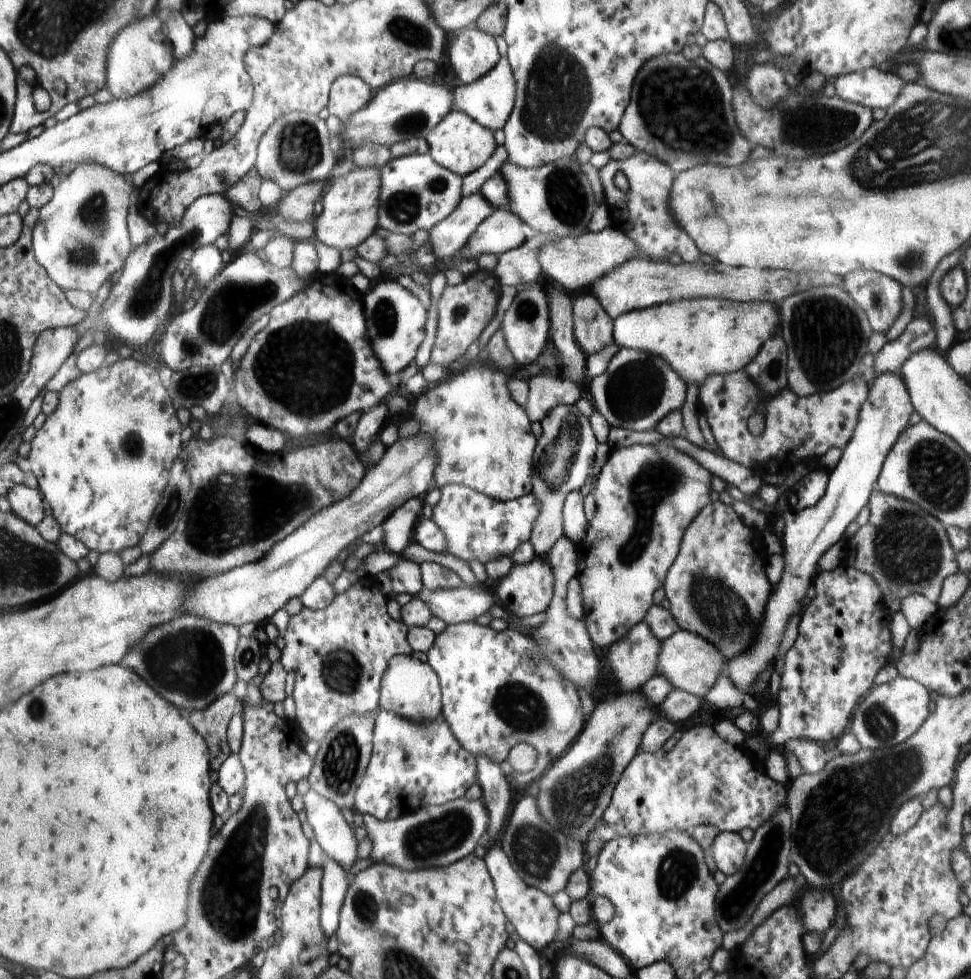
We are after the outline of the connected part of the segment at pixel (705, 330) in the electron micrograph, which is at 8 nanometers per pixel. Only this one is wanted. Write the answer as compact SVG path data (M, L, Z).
M693 298L693 300L677 300L669 304L651 306L647 310L627 312L625 316L617 316L613 320L613 340L619 350L635 350L655 354L669 364L677 376L683 378L685 384L695 384L697 388L709 376L725 376L731 372L741 372L763 348L763 344L777 334L779 330L779 312L771 308L771 304L733 304L729 300L711 300L711 298Z

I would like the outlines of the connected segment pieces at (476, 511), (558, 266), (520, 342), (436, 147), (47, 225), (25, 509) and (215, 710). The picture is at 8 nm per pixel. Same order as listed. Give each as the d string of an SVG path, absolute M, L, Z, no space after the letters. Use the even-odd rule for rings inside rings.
M453 484L439 490L443 496L441 502L435 506L433 520L445 532L445 554L461 558L467 564L469 560L477 560L483 566L487 566L495 560L511 558L517 552L517 548L521 548L521 544L527 544L533 538L533 530L543 510L543 504L533 494L521 500L501 502L463 484Z
M609 226L601 232L587 232L575 238L561 238L559 242L545 246L539 258L543 272L553 280L557 280L567 292L579 292L579 288L587 292L597 280L609 276L615 268L619 268L629 260L651 260L639 250L639 246L625 232L611 230Z
M521 288L511 304L511 308L505 312L501 330L507 336L507 344L513 352L513 356L521 362L521 364L531 364L535 362L541 352L545 350L547 338L551 334L551 304L547 302L547 296L543 292L543 288Z
M453 110L437 128L433 128L427 140L429 140L431 156L435 158L435 162L453 170L459 176L467 176L471 172L481 170L489 162L489 158L497 152L493 130L481 126L467 112L457 112L457 110Z
M95 164L75 168L73 174L59 182L53 200L41 210L33 248L41 266L65 292L83 290L95 298L99 288L125 268L135 250L129 228L133 190L129 176Z
M9 486L9 502L17 516L29 520L35 528L45 520L45 504L39 490L29 486Z
M235 694L221 696L215 704L211 704L205 712L193 712L191 724L209 740L209 752L213 752L213 770L219 774L227 758L231 756L229 750L229 720L235 716L235 706L239 698Z

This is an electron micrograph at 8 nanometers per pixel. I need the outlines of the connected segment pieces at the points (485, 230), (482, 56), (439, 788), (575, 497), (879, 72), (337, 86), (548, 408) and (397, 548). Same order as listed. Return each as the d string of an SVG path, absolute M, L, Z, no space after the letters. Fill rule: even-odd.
M495 210L471 236L469 250L473 260L481 254L497 254L503 256L505 252L517 250L527 244L531 238L531 228L519 218L515 212Z
M475 24L467 26L449 44L449 58L459 80L469 86L493 72L503 60L495 36L479 30Z
M379 710L371 766L367 772L369 776L365 776L361 790L357 792L355 810L379 820L387 820L393 808L401 808L401 814L407 816L421 808L445 806L453 800L461 800L467 790L479 782L477 754L469 752L457 740L445 718L439 718L429 726L419 726L393 712Z
M579 490L571 492L563 504L563 536L573 544L579 544L587 534L587 526L589 522L583 516L583 498Z
M869 68L861 74L849 74L833 80L835 96L867 108L891 108L905 88L905 82L883 68Z
M341 76L333 84L329 114L337 116L341 122L349 122L357 112L361 112L373 98L377 90L369 86L361 76Z
M535 376L529 380L527 412L533 422L543 422L557 406L575 404L581 396L587 396L587 386L577 384L567 376Z
M413 498L405 502L391 518L383 524L383 542L395 554L401 554L409 544L415 542L415 528L419 526L425 510L423 498Z

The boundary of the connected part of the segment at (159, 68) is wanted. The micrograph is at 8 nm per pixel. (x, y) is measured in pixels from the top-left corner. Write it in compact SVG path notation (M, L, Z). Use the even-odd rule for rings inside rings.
M153 14L151 18L145 18L129 28L125 28L117 40L111 46L109 52L109 86L107 90L113 94L115 100L129 100L149 88L153 88L155 84L159 84L161 80L165 80L167 72L173 72L175 68L175 52L171 52L171 46L163 40L163 18L157 14Z

